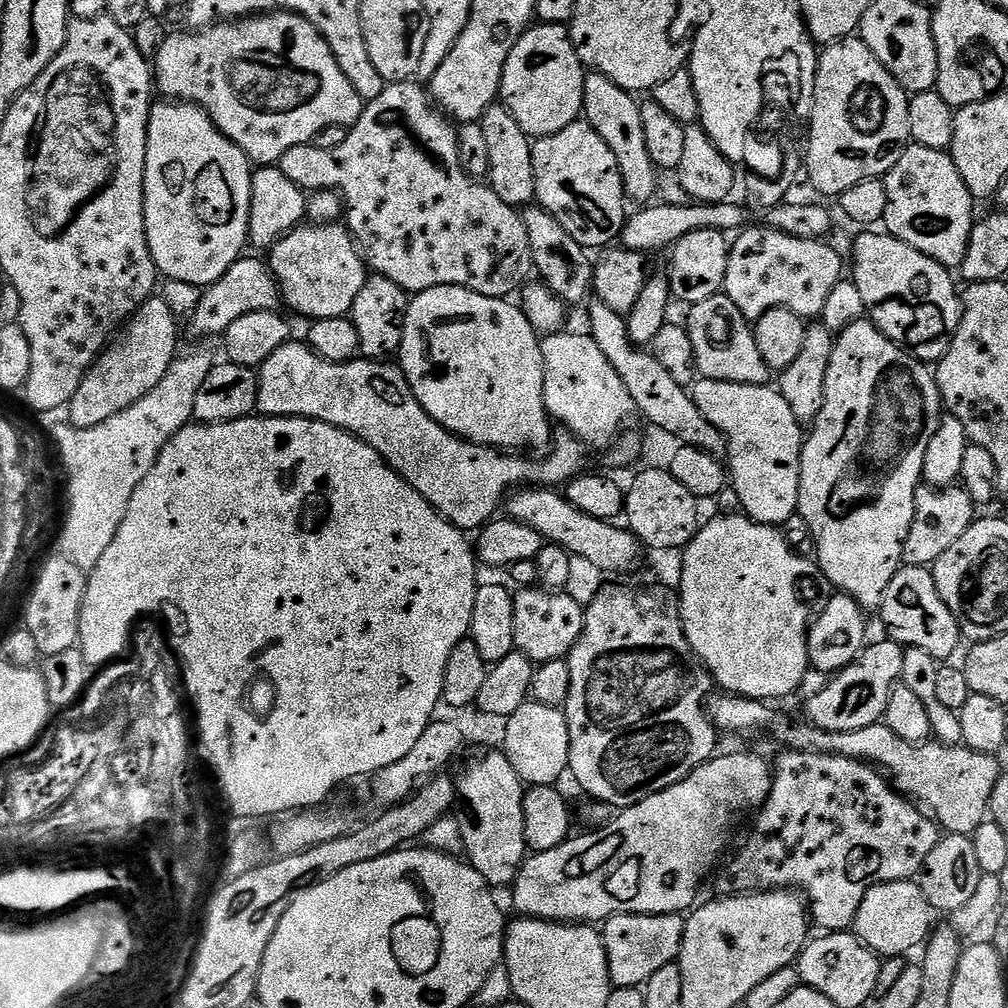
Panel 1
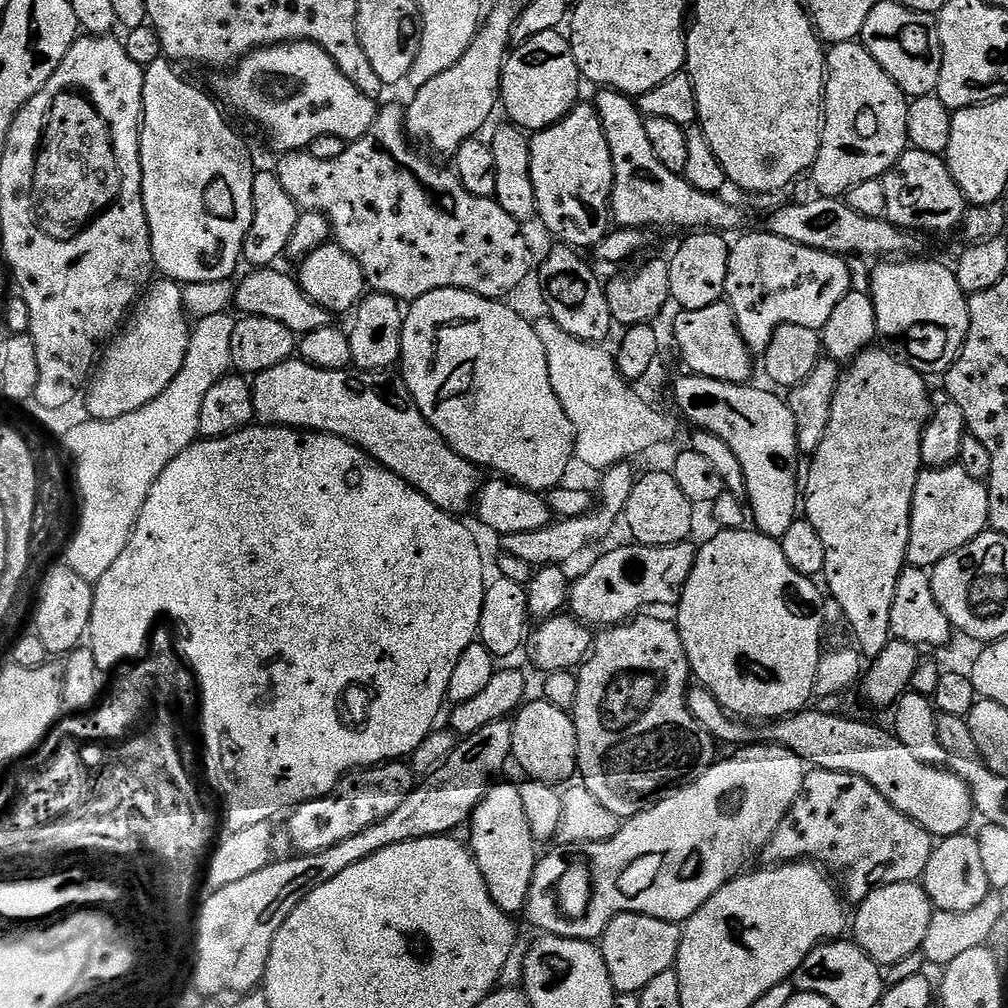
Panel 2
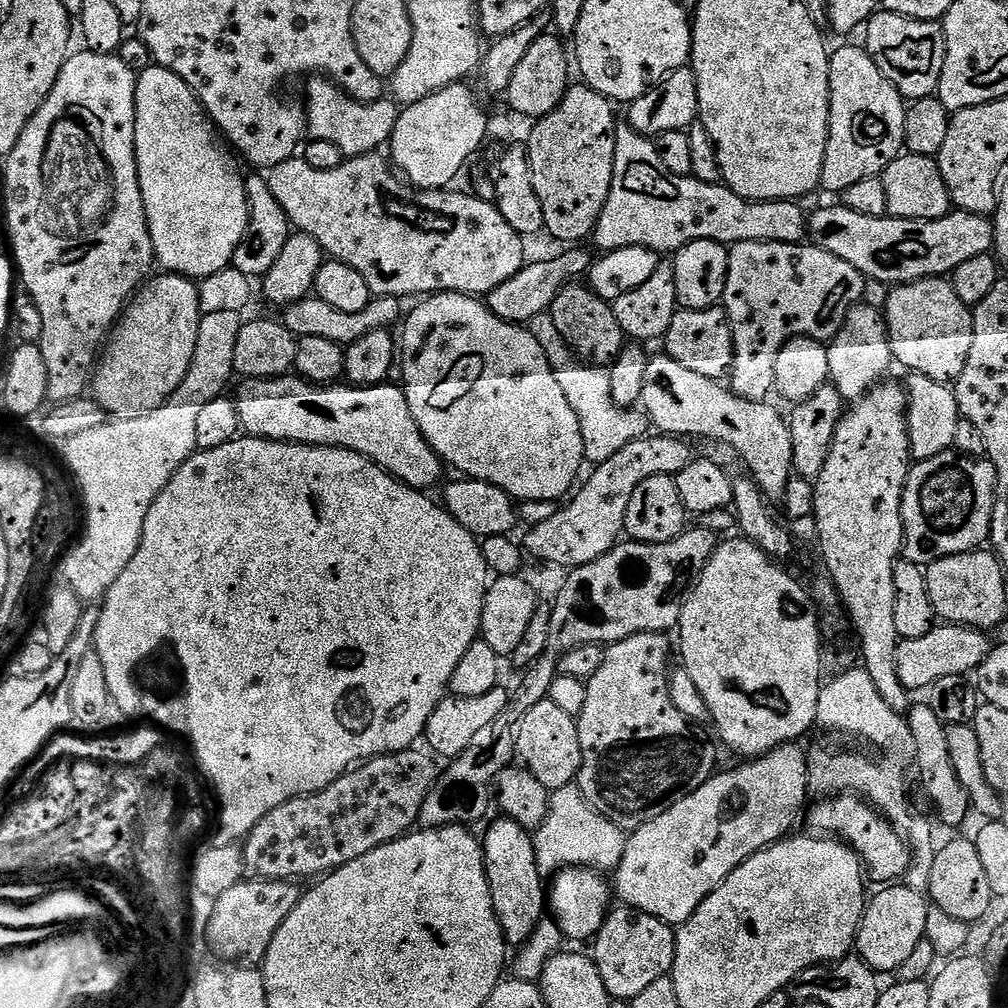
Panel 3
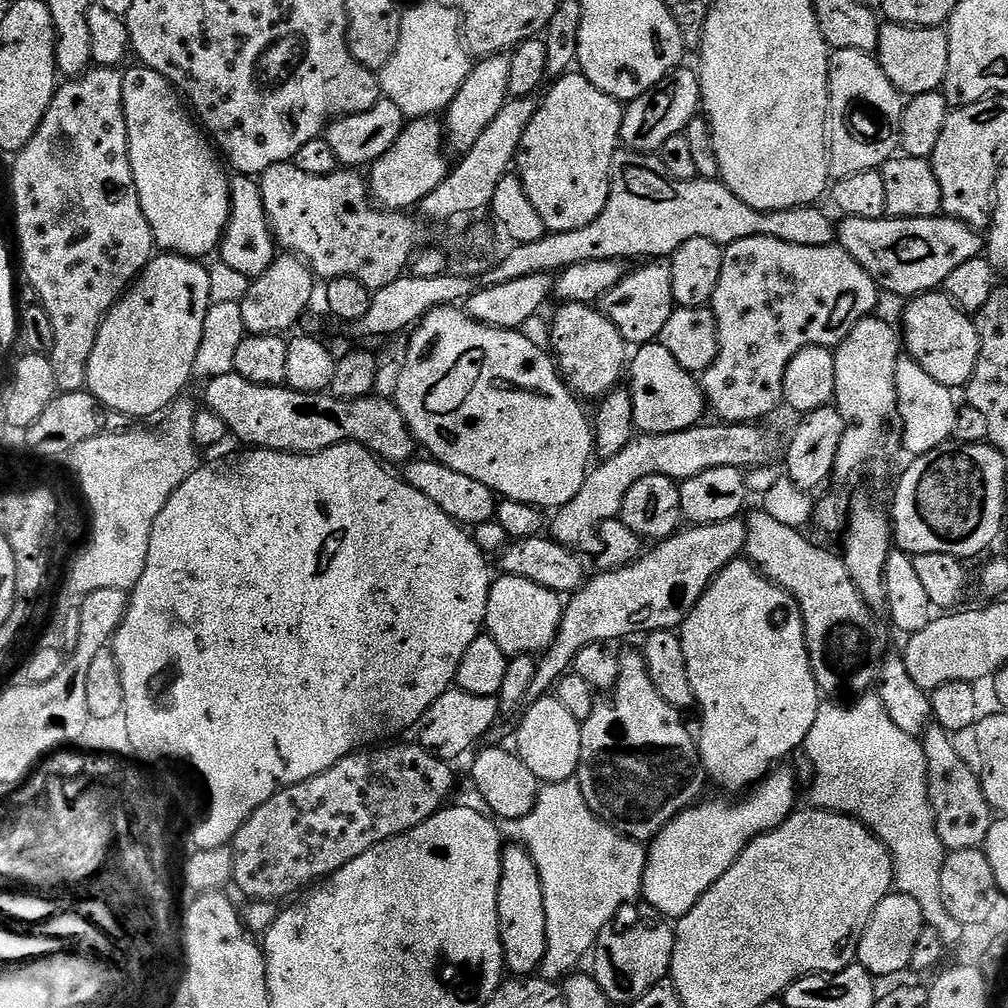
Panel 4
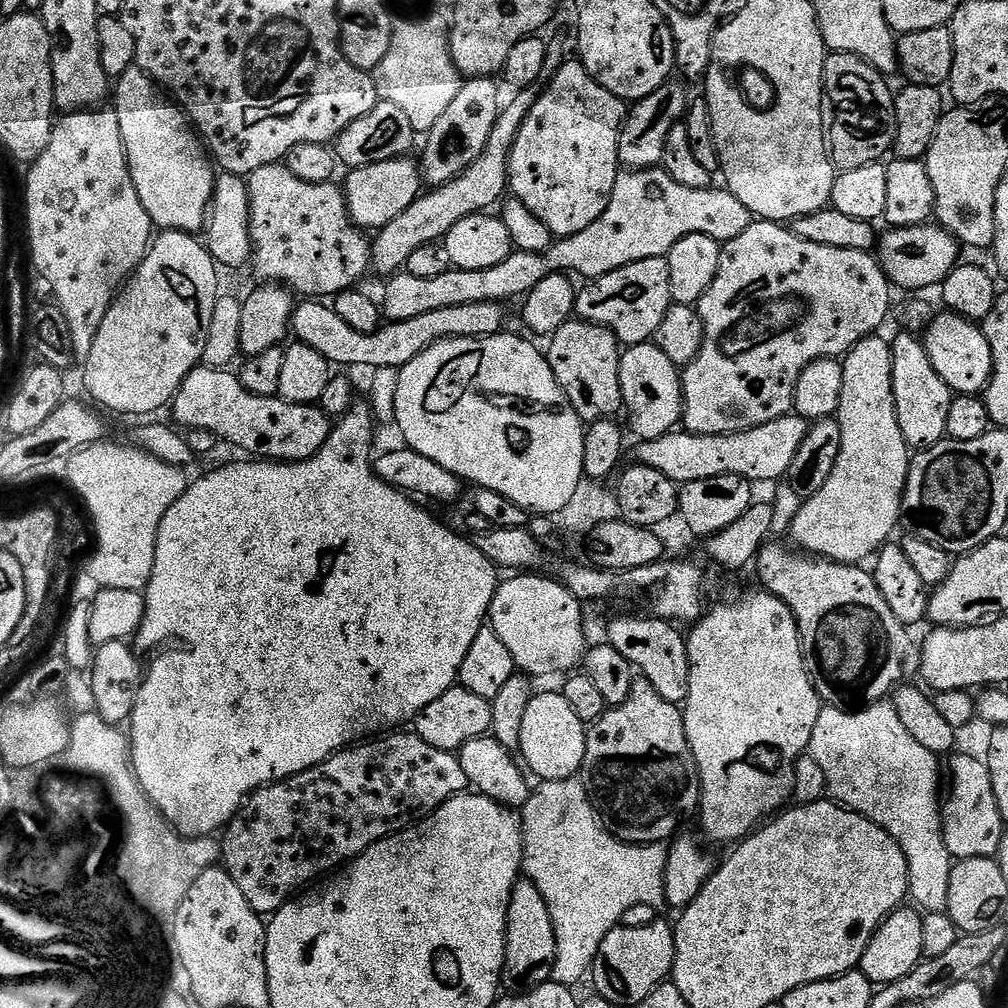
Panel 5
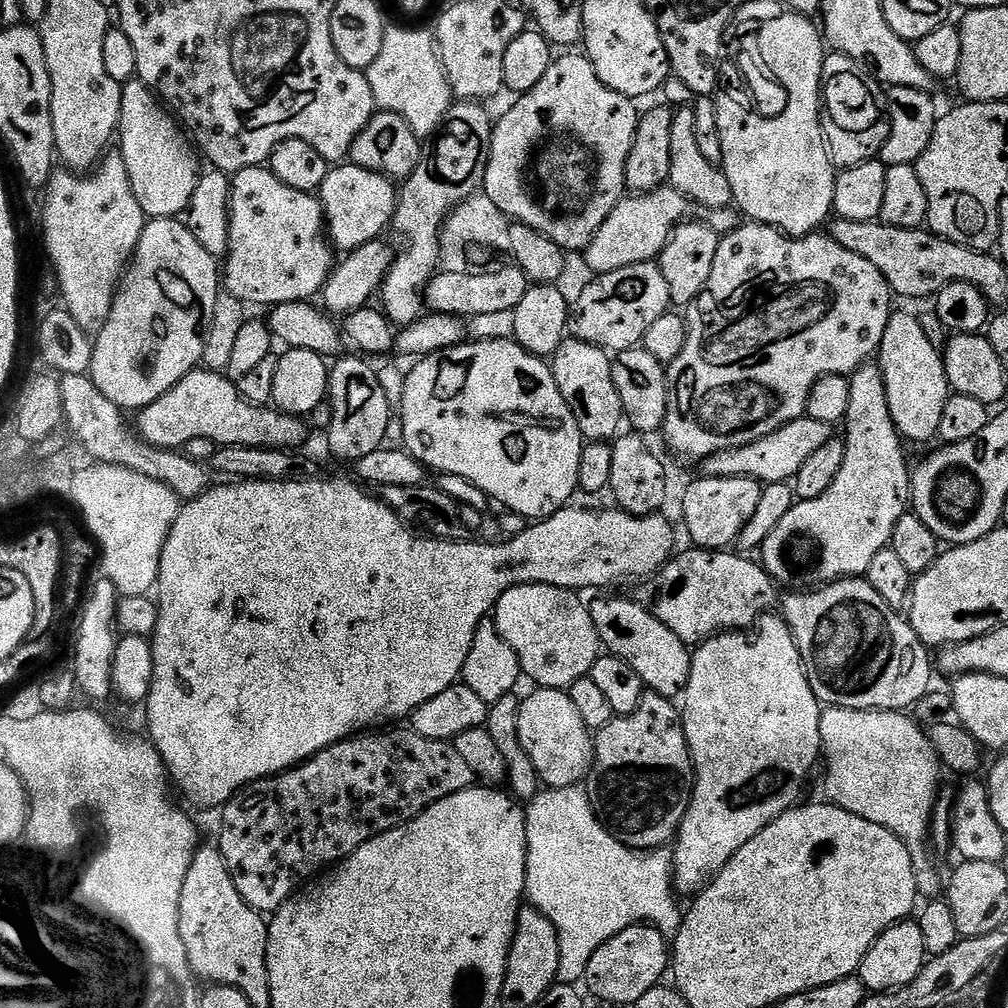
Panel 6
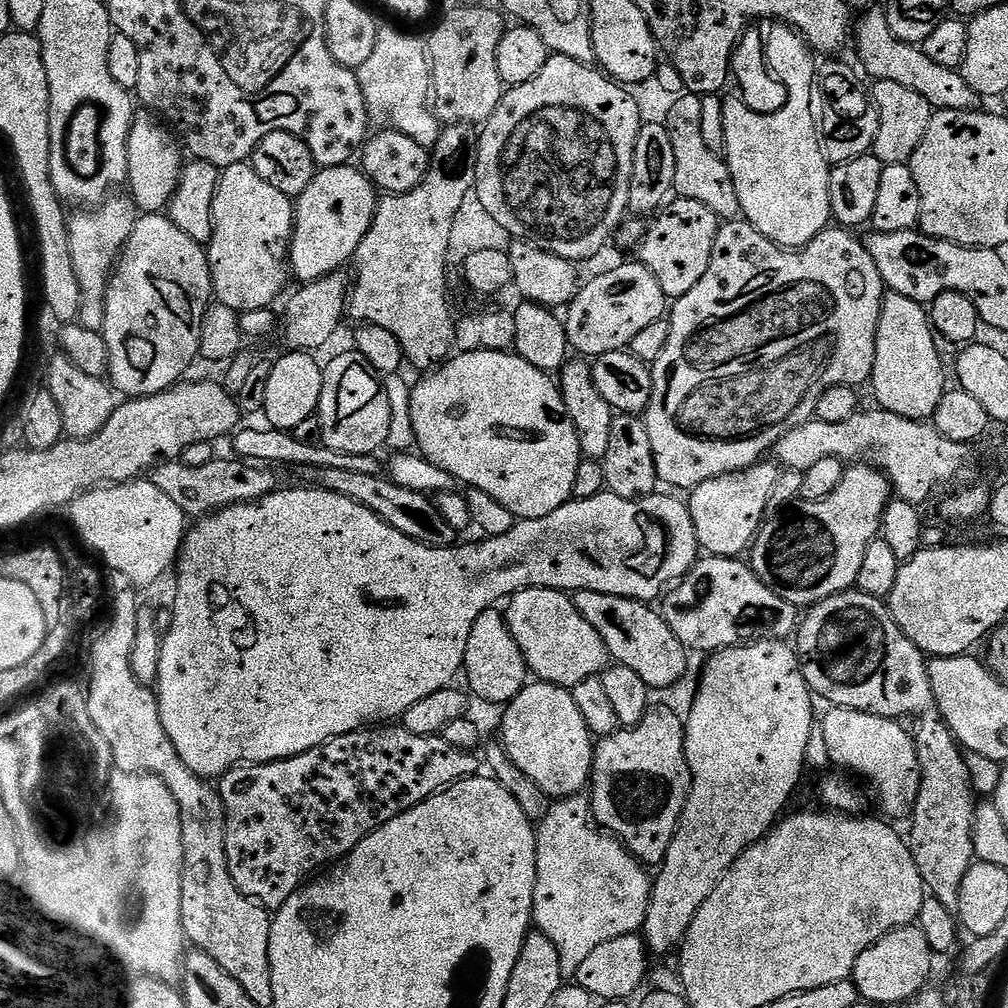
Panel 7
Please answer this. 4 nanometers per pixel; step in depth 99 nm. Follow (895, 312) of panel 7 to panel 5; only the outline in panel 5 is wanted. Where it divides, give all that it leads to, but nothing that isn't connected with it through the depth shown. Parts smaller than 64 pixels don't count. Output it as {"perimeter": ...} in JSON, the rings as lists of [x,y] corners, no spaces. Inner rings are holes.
{"perimeter":[[[900,334],[897,340],[891,341],[892,345],[892,365],[894,366],[894,406],[898,410],[898,426],[902,426],[902,438],[906,438],[909,449],[923,450],[926,448],[933,448],[935,444],[939,444],[941,440],[947,437],[948,431],[946,430],[946,418],[950,418],[950,406],[954,399],[952,389],[946,386],[946,382],[942,382],[942,378],[938,378],[938,370],[934,370],[934,366],[930,366],[930,358],[924,349],[924,341],[919,335],[916,334]]]}

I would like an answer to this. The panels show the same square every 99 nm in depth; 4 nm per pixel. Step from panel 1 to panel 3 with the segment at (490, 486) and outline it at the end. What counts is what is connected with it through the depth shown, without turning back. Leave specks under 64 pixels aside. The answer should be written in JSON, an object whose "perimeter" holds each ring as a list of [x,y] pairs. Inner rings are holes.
{"perimeter":[[[296,374],[275,376],[273,380],[244,380],[241,385],[234,393],[234,399],[241,429],[247,435],[290,444],[325,444],[328,448],[349,448],[370,457],[379,468],[384,468],[411,488],[432,490],[436,483],[439,485],[445,479],[446,465],[414,422],[414,414],[410,414],[410,402],[406,402],[403,387],[396,385],[395,388],[392,382],[367,386],[337,382],[325,386],[311,384]]]}

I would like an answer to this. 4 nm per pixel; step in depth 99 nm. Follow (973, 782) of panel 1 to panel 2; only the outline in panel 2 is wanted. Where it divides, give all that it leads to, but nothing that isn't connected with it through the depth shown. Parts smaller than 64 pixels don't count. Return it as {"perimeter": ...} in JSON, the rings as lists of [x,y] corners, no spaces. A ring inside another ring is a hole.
{"perimeter":[[[699,686],[689,687],[688,709],[694,722],[698,722],[698,726],[702,726],[702,730],[711,734],[717,745],[747,746],[755,744],[759,740],[781,744],[786,750],[798,754],[798,758],[802,758],[805,765],[811,766],[813,769],[821,768],[822,770],[854,774],[858,778],[870,782],[870,786],[874,786],[874,790],[878,790],[878,794],[882,794],[882,798],[886,798],[886,802],[890,802],[890,806],[894,806],[894,810],[906,814],[906,818],[910,818],[918,826],[922,826],[922,830],[926,830],[934,838],[958,836],[969,831],[968,823],[971,822],[972,816],[974,817],[974,805],[972,791],[968,789],[966,782],[962,782],[962,778],[958,778],[947,767],[927,764],[914,758],[914,754],[910,754],[910,750],[906,750],[906,746],[902,746],[899,738],[889,729],[887,732],[886,729],[879,728],[876,724],[867,724],[864,720],[851,720],[848,716],[835,716],[832,712],[812,712],[813,710],[796,712],[793,716],[784,716],[781,720],[764,722],[756,727],[733,716],[731,712],[727,712],[716,701],[714,694],[710,694],[710,690]]]}

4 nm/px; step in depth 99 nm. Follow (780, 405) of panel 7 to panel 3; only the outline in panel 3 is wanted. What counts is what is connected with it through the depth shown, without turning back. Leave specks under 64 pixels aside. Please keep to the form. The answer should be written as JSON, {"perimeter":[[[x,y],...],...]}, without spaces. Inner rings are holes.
{"perimeter":[[[738,242],[731,245],[728,248],[728,273],[722,307],[728,316],[734,342],[734,362],[730,373],[732,391],[744,398],[767,401],[776,386],[774,366],[778,362],[778,350],[782,350],[782,346],[795,336],[831,342],[843,326],[848,311],[863,301],[865,281],[850,262],[817,248],[811,242]]]}

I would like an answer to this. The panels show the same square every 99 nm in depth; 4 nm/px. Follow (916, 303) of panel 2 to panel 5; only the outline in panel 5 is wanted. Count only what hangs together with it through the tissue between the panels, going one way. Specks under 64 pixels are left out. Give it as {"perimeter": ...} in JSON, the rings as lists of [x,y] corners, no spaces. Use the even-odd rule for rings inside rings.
{"perimeter":[[[947,310],[936,314],[922,333],[924,349],[930,358],[930,366],[938,370],[938,378],[946,382],[953,393],[974,396],[983,393],[992,377],[990,342],[986,342],[983,327]]]}

